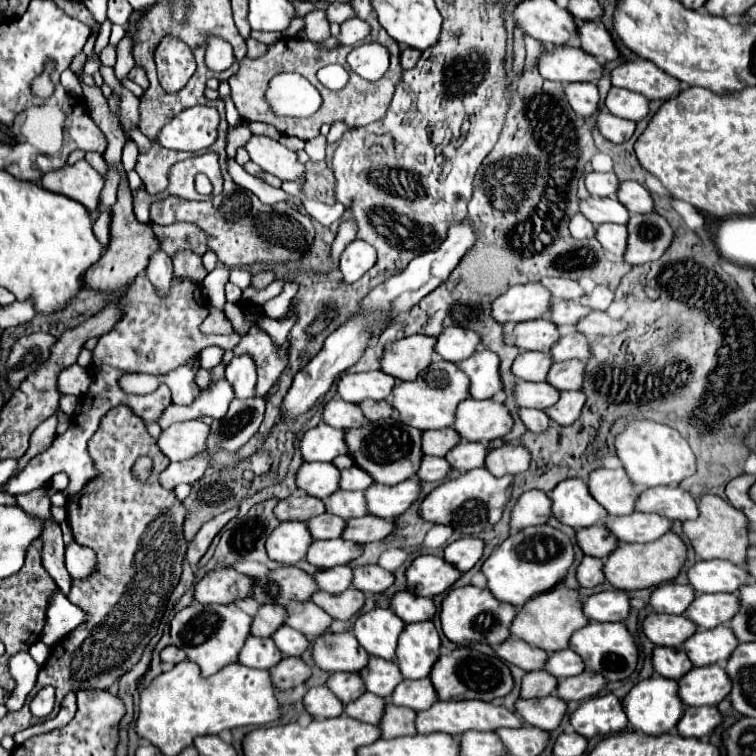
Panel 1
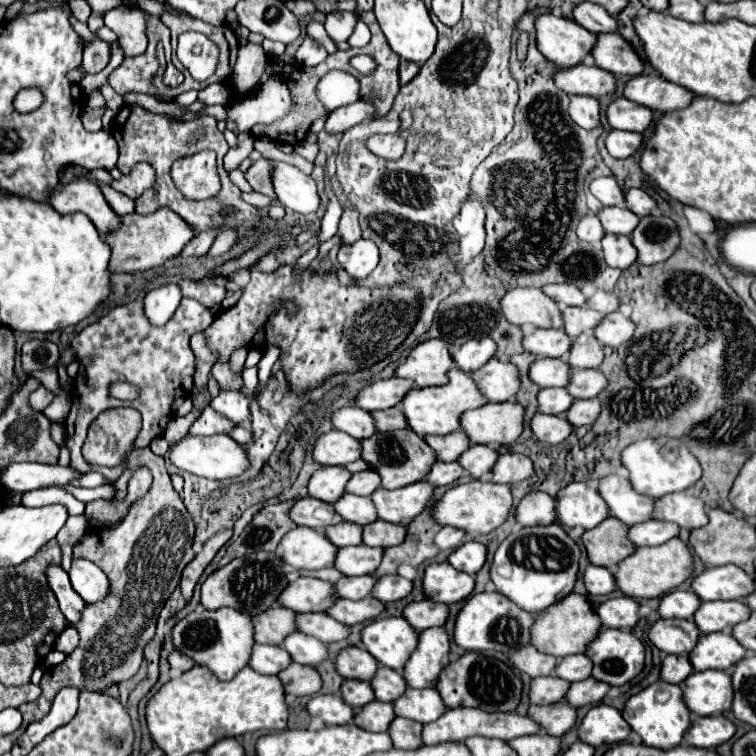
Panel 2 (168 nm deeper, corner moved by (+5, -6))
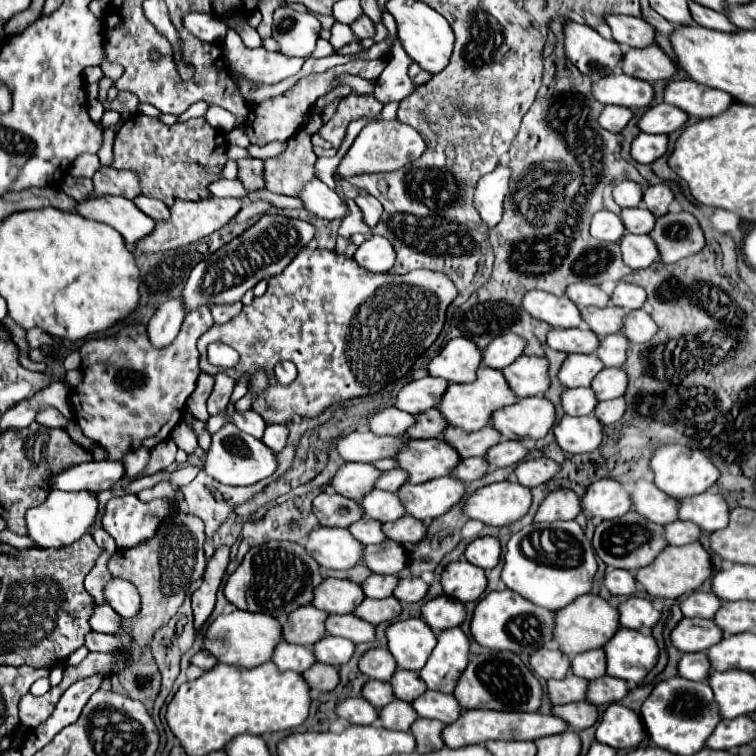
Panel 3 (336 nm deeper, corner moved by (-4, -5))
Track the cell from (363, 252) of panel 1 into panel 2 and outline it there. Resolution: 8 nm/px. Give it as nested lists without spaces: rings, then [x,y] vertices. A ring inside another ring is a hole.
[[[356,240],[354,244],[344,244],[338,252],[338,260],[342,268],[356,280],[364,280],[380,260],[378,248],[372,240]]]

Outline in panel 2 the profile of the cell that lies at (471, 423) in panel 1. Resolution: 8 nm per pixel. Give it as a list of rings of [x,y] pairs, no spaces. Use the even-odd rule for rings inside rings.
[[[508,400],[500,404],[486,404],[476,410],[468,410],[462,416],[462,428],[470,436],[472,444],[486,444],[500,448],[518,440],[524,430],[524,406]]]

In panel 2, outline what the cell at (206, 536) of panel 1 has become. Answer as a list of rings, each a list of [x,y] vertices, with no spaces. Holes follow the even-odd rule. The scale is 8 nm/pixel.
[[[222,530],[218,534],[214,534],[202,548],[202,552],[184,568],[182,572],[182,582],[180,582],[180,588],[182,588],[182,596],[186,602],[190,602],[192,594],[194,594],[194,586],[198,584],[202,572],[206,570],[206,566],[214,560],[214,556],[218,554],[218,550],[230,540],[232,536],[232,530]]]

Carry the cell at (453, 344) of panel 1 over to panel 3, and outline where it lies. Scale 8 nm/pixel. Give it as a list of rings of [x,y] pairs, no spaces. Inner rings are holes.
[[[513,333],[499,335],[483,351],[483,365],[493,369],[503,369],[523,353],[523,347],[525,347],[523,337]]]

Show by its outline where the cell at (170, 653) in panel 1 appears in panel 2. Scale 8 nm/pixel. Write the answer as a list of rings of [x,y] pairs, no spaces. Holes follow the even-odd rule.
[[[176,650],[170,654],[168,662],[170,662],[172,668],[178,668],[178,670],[182,670],[182,672],[186,672],[186,670],[190,670],[190,668],[196,666],[196,662],[194,662],[190,656],[184,656],[184,654],[176,652]]]

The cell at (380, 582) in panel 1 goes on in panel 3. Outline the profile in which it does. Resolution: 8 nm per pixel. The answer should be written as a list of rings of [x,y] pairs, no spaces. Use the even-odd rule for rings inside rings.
[[[405,577],[405,579],[399,579],[399,585],[395,587],[393,597],[399,601],[405,601],[405,603],[415,603],[427,595],[427,589],[429,589],[429,585],[423,579]]]

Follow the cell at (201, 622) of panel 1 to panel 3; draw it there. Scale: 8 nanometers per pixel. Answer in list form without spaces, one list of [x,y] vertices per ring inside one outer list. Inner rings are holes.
[[[235,609],[231,613],[223,613],[215,617],[209,623],[203,635],[203,649],[215,655],[219,663],[235,665],[239,669],[253,669],[271,659],[271,653],[279,641],[281,641],[281,625],[277,619],[261,613]]]

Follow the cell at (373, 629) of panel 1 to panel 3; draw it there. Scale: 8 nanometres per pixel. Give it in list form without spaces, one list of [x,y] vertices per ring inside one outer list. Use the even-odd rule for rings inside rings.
[[[407,619],[391,623],[385,631],[387,647],[397,661],[397,669],[421,671],[427,657],[437,645],[435,633],[423,619]]]

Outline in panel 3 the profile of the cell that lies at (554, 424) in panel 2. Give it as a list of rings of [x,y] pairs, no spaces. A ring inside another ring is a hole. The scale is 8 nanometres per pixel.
[[[563,415],[563,419],[553,429],[559,447],[567,453],[589,453],[595,451],[603,437],[603,425],[595,415],[587,417],[571,417]]]

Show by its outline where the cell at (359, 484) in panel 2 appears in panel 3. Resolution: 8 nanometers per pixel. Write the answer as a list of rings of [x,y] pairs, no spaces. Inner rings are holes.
[[[401,469],[383,471],[383,473],[379,475],[375,487],[381,489],[381,491],[393,491],[393,493],[395,493],[395,491],[405,483],[405,479],[407,479],[407,475],[405,475],[405,471],[401,471]]]

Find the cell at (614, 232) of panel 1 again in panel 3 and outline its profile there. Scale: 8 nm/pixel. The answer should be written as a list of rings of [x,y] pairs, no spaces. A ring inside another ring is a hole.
[[[625,233],[621,237],[619,245],[621,245],[623,261],[631,269],[645,269],[645,267],[649,267],[659,257],[659,251],[657,251],[653,239],[649,239],[649,235]]]

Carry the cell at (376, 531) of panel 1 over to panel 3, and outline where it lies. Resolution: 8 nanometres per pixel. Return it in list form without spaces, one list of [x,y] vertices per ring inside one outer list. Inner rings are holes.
[[[405,515],[405,517],[397,519],[397,521],[385,523],[383,531],[385,531],[387,539],[393,539],[393,541],[397,541],[401,545],[415,545],[425,537],[427,525],[421,523],[419,519],[413,519],[409,515]]]

